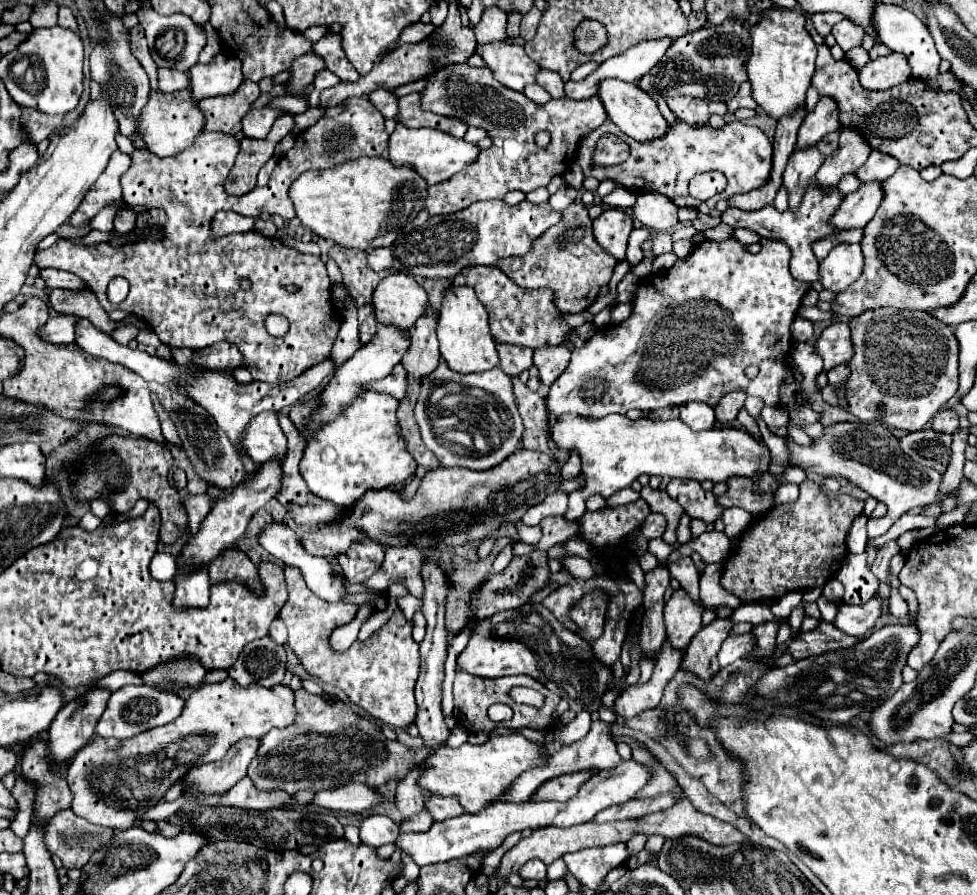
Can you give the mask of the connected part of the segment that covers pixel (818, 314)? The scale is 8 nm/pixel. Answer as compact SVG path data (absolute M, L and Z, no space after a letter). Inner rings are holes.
M800 307L800 311L798 311L798 315L802 315L802 317L806 317L806 319L810 319L810 321L826 321L826 319L830 319L834 313L832 311L820 311L818 307Z

